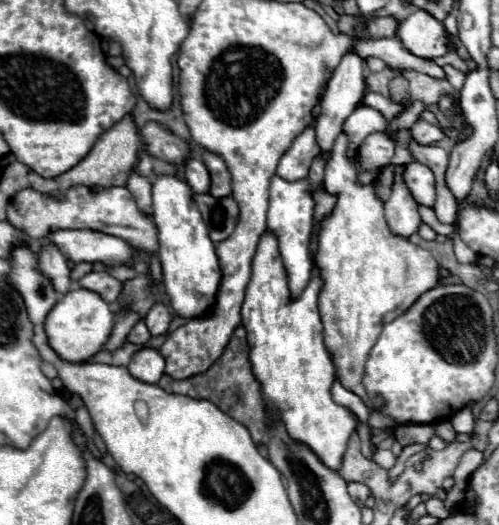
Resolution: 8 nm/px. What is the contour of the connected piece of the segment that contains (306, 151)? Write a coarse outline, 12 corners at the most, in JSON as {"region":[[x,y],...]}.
{"region":[[306,128],[280,158],[276,174],[296,182],[316,156],[314,128]]}

